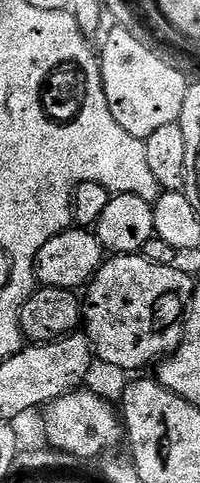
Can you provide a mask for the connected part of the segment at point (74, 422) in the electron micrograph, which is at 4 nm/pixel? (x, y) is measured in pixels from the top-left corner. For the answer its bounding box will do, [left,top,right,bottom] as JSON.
[43,387,125,459]

